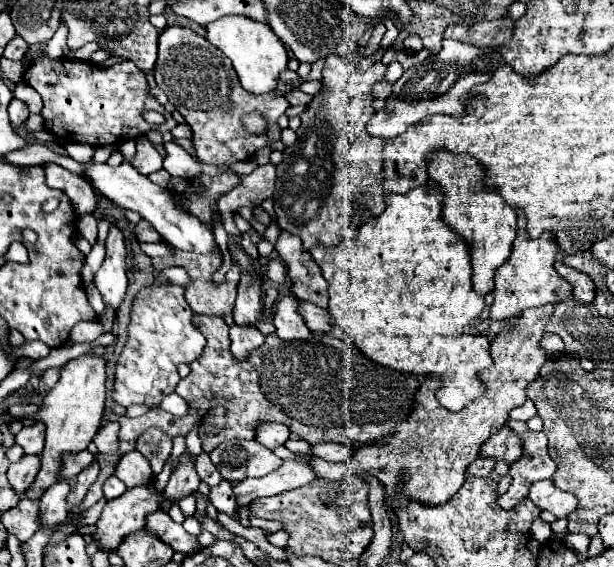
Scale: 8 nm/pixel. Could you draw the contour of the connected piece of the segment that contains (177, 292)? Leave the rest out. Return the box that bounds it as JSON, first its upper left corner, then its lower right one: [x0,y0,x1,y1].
[115,285,205,409]

